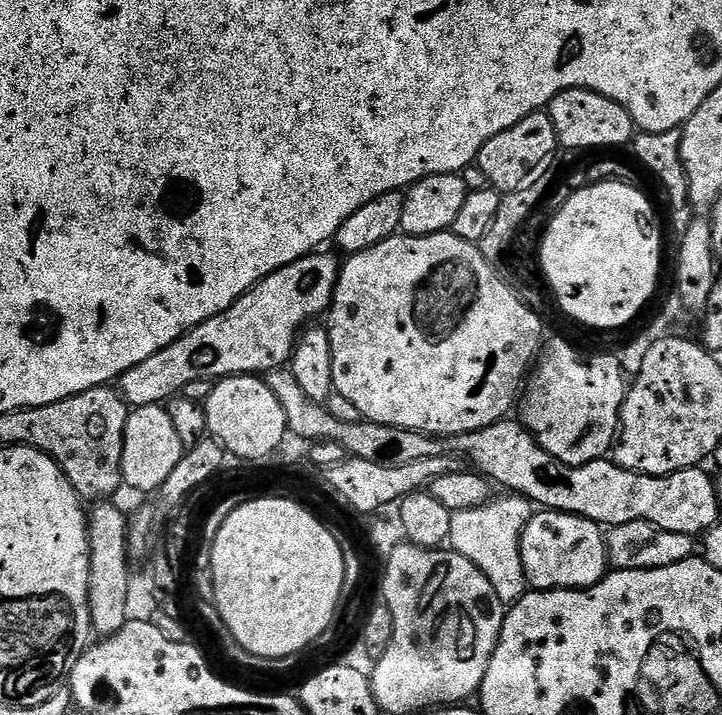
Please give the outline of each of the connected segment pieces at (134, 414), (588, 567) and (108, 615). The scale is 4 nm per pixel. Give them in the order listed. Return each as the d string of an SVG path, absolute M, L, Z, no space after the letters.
M159 404L132 408L128 414L124 431L124 449L122 450L122 470L124 484L137 488L140 492L155 493L170 478L174 466L185 454L182 438L174 431L174 422L170 422L167 407Z
M537 511L522 530L520 553L529 589L537 592L589 588L610 571L605 529L584 516L575 516L573 512Z
M100 502L88 516L88 545L90 546L90 582L88 605L92 619L92 631L97 637L107 638L122 630L126 618L126 594L129 593L133 569L128 569L129 517L123 516L112 502Z

